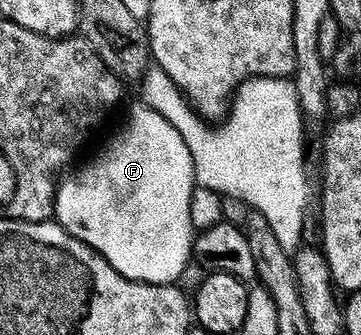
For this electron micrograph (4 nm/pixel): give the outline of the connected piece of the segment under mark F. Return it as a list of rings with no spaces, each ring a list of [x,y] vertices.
[[[137,102],[128,112],[128,129],[118,133],[97,154],[93,164],[78,169],[73,176],[67,176],[65,175],[56,185],[55,223],[61,224],[74,238],[89,244],[99,256],[104,256],[106,262],[110,262],[110,266],[114,266],[114,270],[118,270],[118,274],[122,274],[126,278],[141,280],[147,284],[170,284],[179,281],[182,270],[189,264],[190,257],[193,255],[194,229],[190,222],[190,194],[194,187],[194,177],[190,150],[186,146],[186,142],[182,142],[182,134],[178,134],[178,130],[174,130],[174,126],[170,126],[170,122],[166,122],[166,118],[162,118],[162,114],[155,112],[149,104]]]

